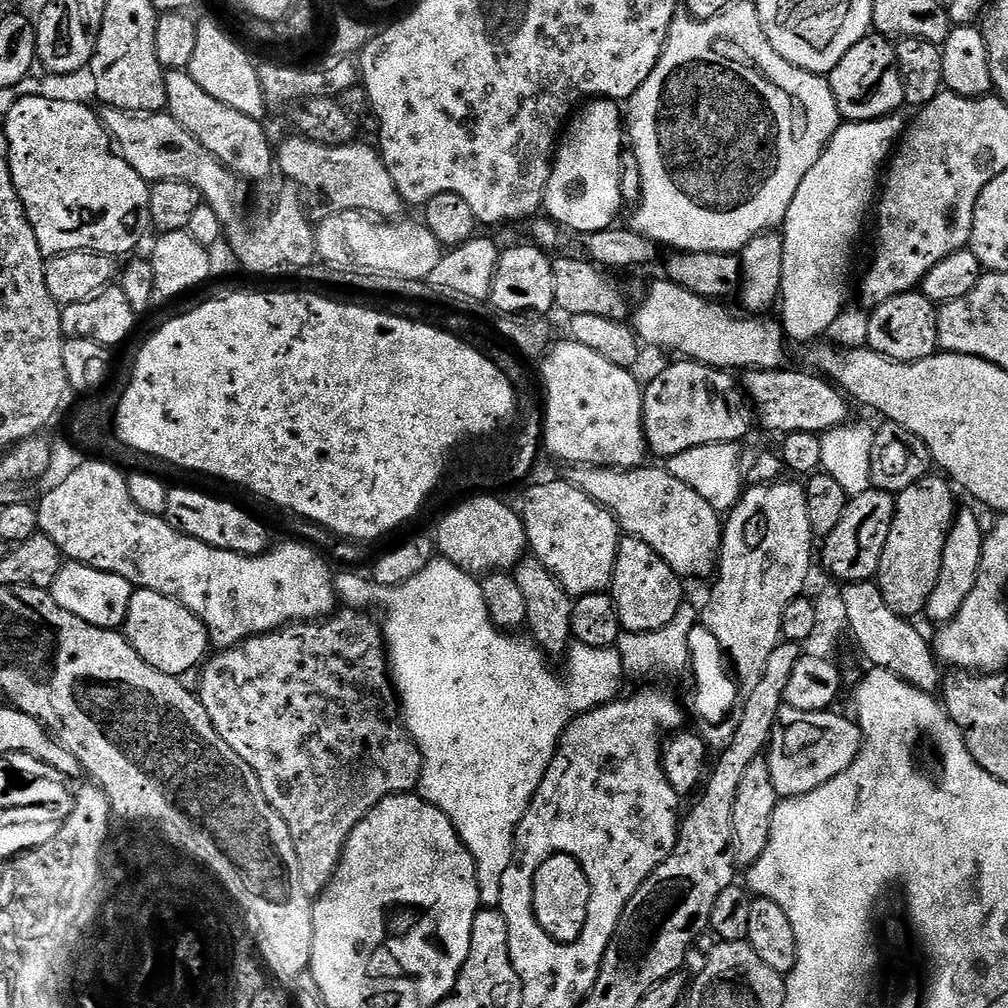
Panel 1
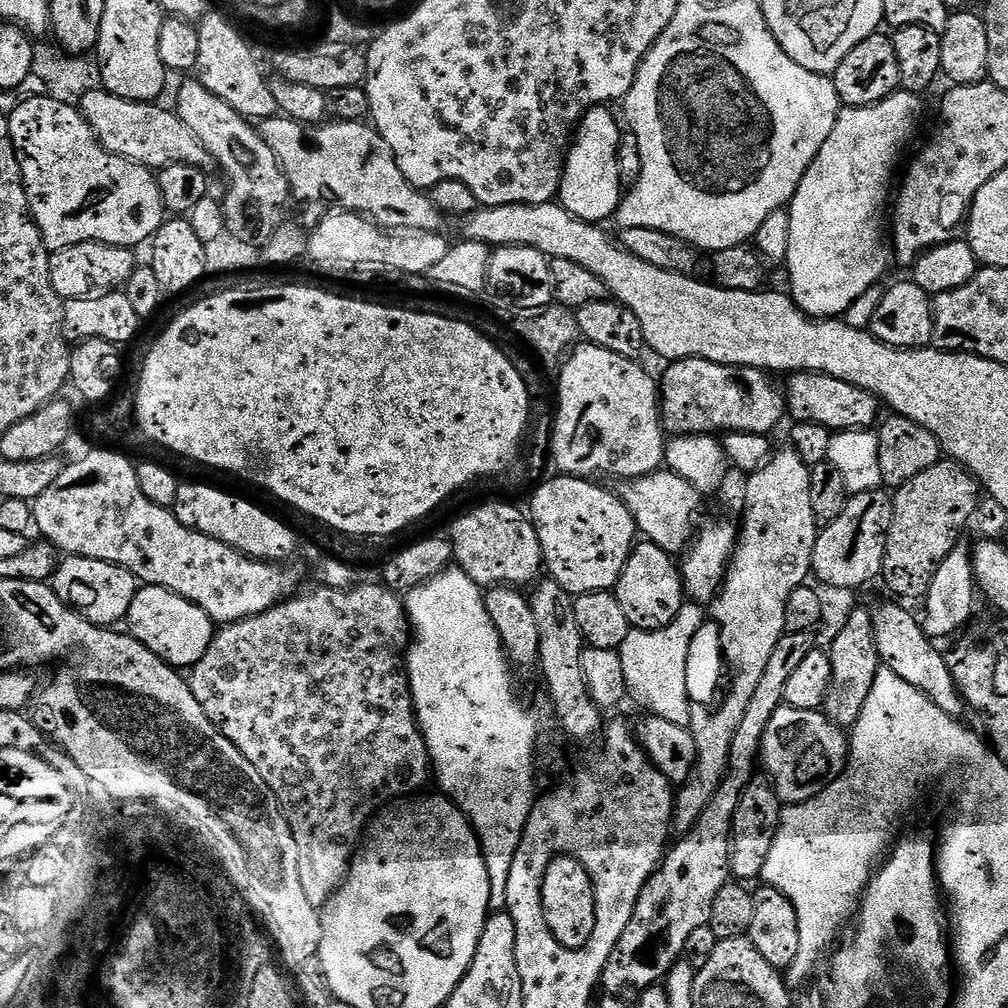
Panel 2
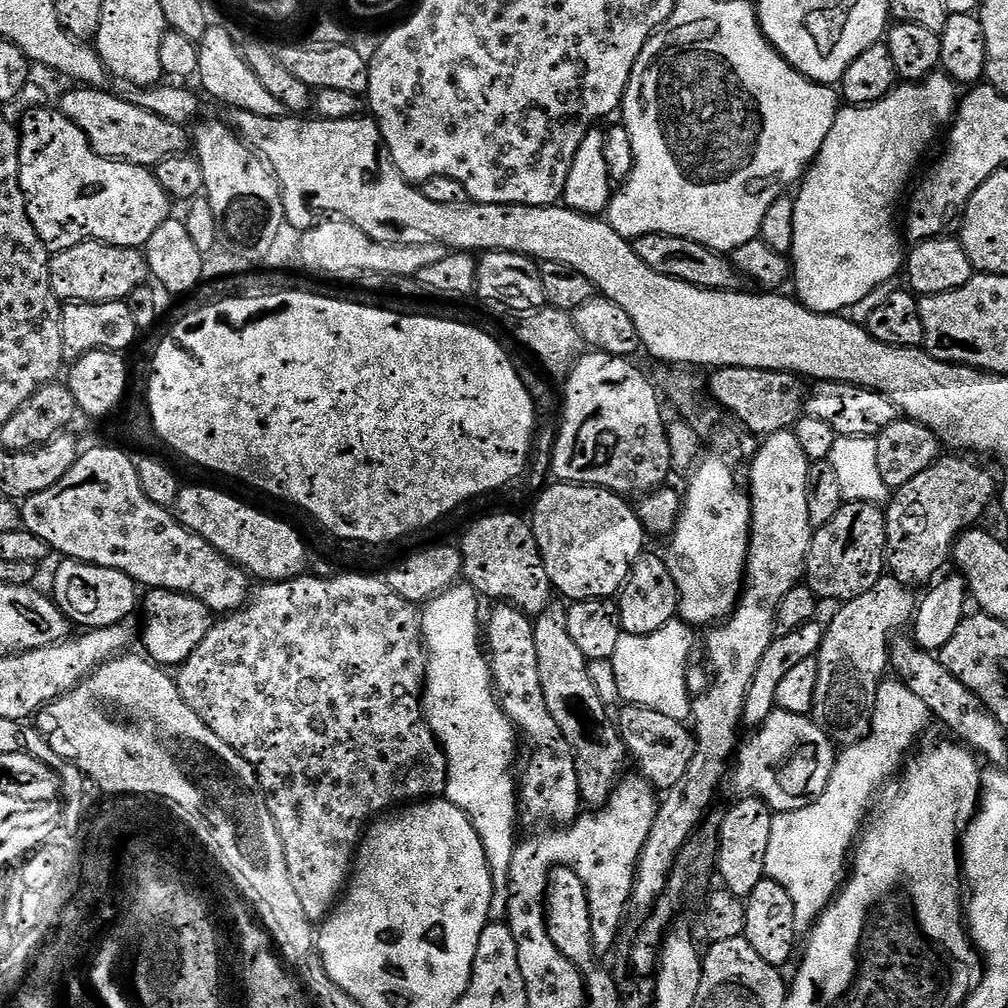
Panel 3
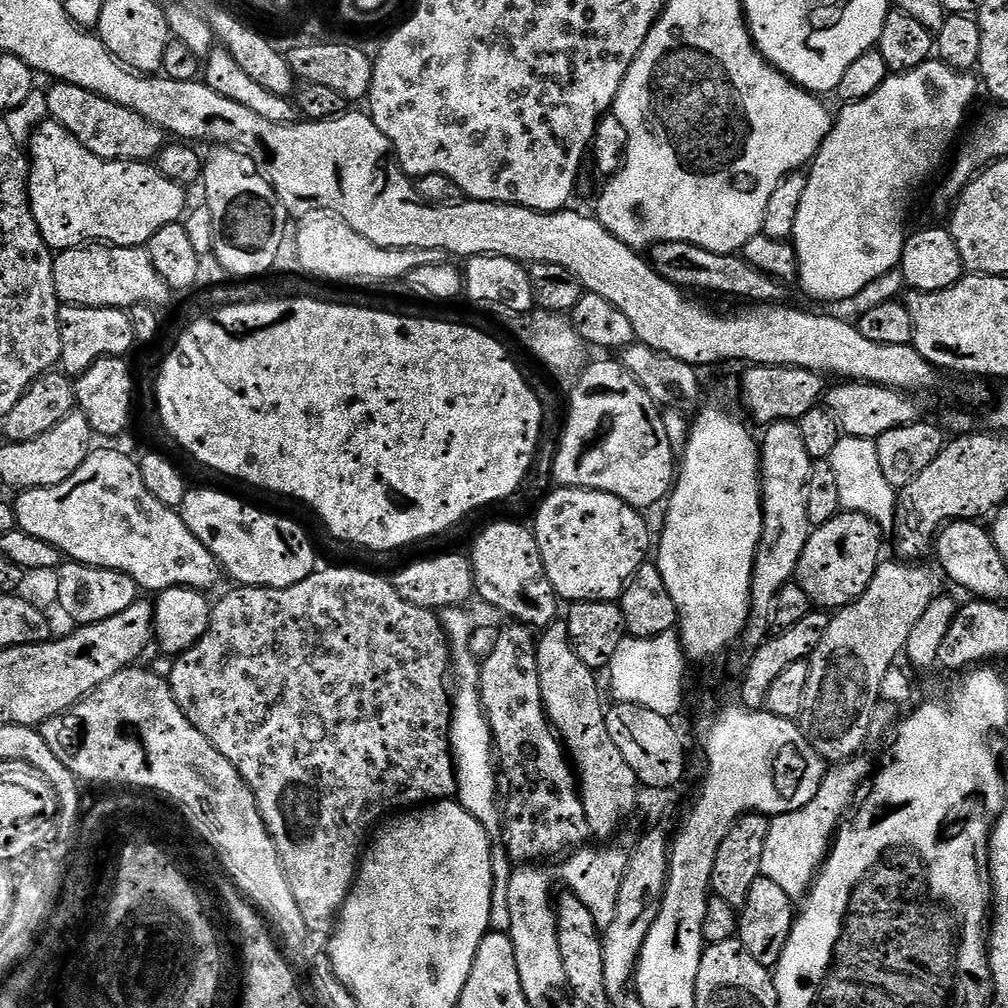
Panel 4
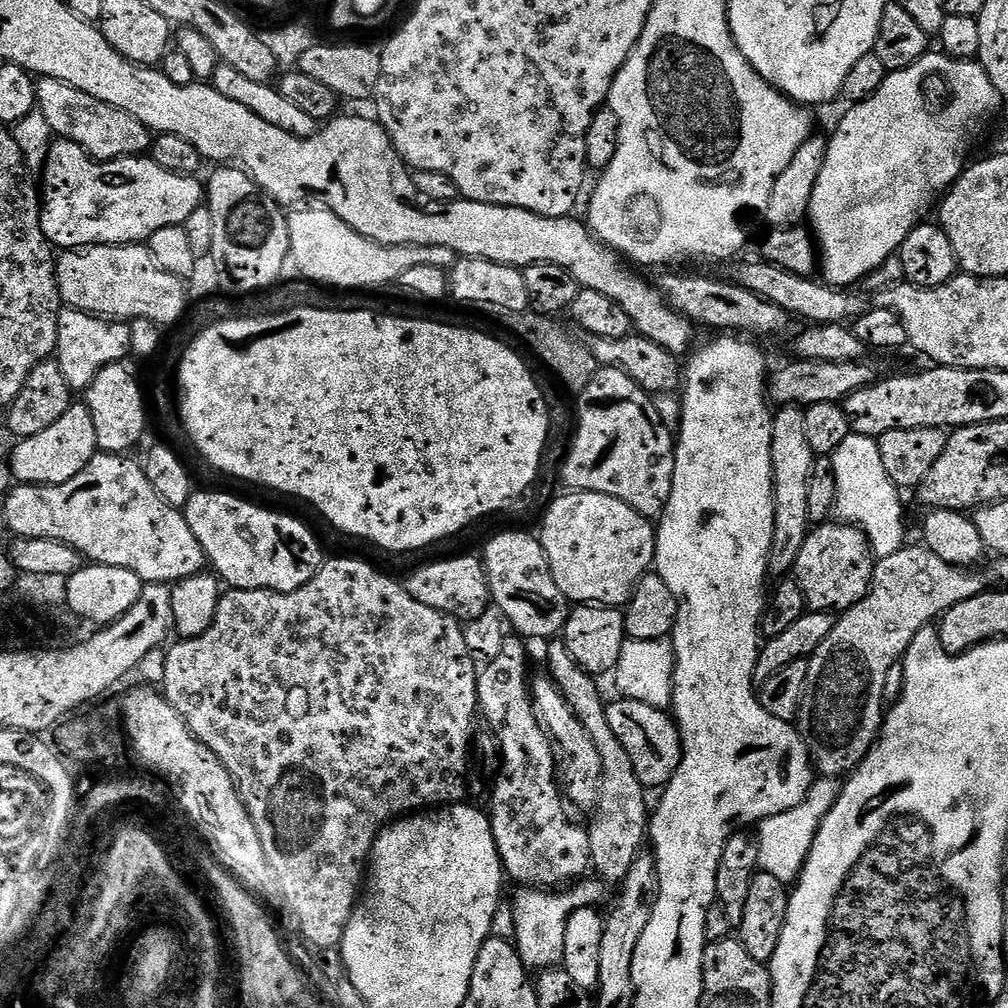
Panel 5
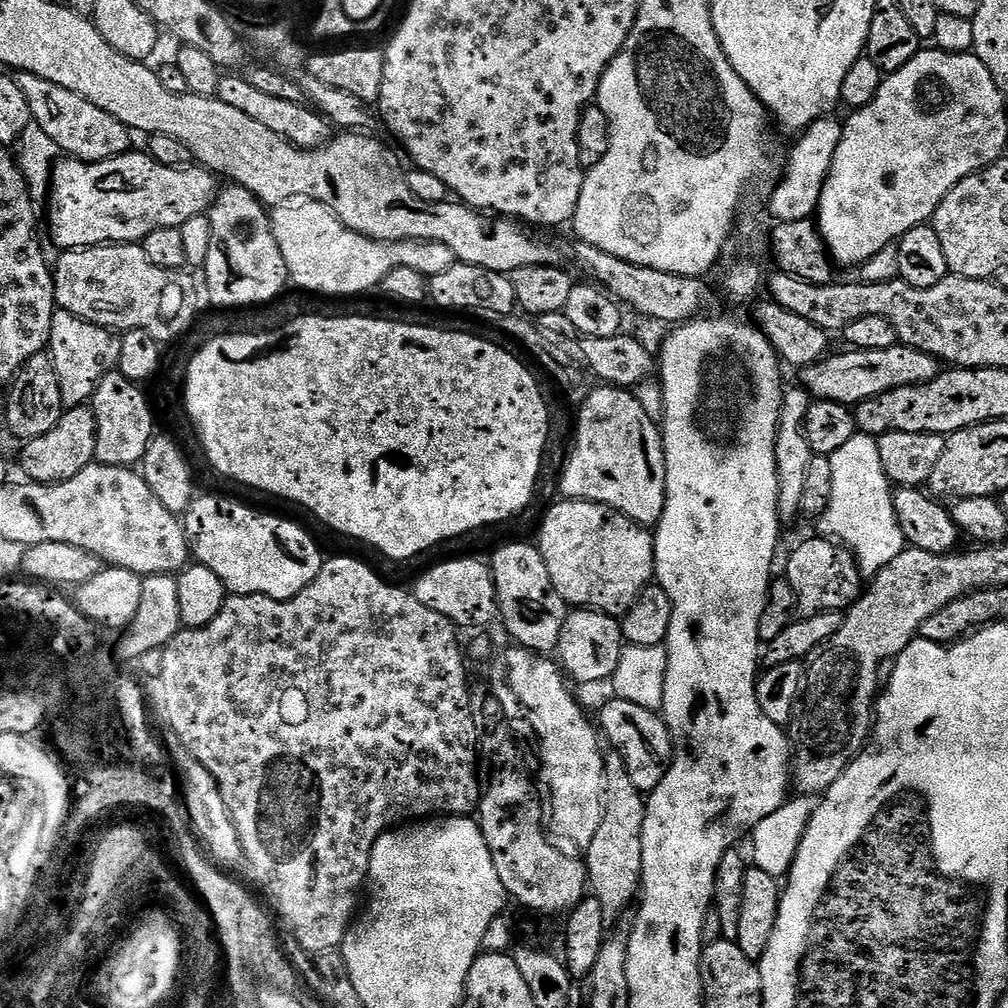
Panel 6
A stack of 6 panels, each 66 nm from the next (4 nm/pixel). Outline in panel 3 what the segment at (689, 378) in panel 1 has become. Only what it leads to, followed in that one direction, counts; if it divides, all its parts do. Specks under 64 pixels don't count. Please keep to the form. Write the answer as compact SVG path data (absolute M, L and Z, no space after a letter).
M718 368L711 373L712 396L717 405L721 404L737 421L745 424L748 431L763 438L775 432L787 432L795 429L797 422L806 412L806 388L803 388L801 377L791 372L771 372L753 368Z

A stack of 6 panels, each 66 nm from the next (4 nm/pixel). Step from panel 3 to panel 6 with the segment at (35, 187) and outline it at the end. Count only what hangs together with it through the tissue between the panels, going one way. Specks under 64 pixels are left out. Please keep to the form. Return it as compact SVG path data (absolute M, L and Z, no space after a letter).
M129 150L124 152L121 156L115 156L109 160L98 160L95 162L77 160L75 158L64 158L53 167L50 173L50 179L52 179L52 200L56 203L56 213L52 216L52 230L57 238L64 244L62 246L65 249L93 248L95 244L134 244L142 242L150 234L154 234L154 230L158 230L159 228L179 229L186 222L190 222L190 218L205 215L205 213L211 209L213 202L216 201L216 193L218 191L218 183L216 184L216 177L218 176L211 167L172 167L170 165L163 165L162 162L149 155L147 151L136 151L137 150Z

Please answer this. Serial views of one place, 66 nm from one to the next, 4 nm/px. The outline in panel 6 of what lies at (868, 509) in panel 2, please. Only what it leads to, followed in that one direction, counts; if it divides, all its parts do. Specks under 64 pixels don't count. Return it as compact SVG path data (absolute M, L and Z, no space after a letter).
M827 538L804 540L792 552L788 560L786 579L798 594L798 606L804 616L816 612L838 612L847 610L862 595L862 573L855 556L843 544Z

